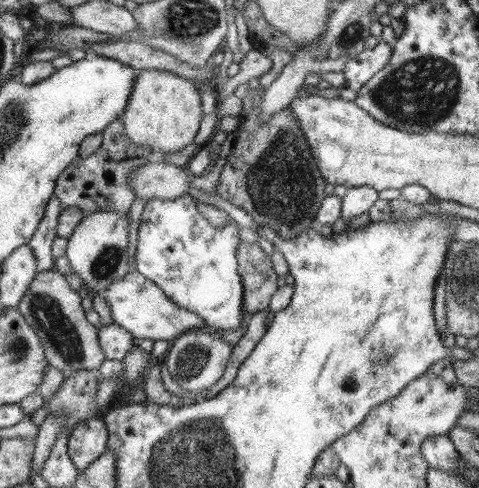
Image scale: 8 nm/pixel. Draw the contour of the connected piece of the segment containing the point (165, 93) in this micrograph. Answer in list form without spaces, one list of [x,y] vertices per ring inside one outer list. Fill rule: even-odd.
[[[162,69],[137,70],[133,89],[130,93],[126,108],[121,116],[128,138],[139,144],[140,148],[149,150],[158,157],[163,153],[179,152],[188,144],[194,142],[195,136],[200,128],[200,120],[205,112],[202,108],[201,94],[196,88],[196,83],[186,80],[177,74]]]

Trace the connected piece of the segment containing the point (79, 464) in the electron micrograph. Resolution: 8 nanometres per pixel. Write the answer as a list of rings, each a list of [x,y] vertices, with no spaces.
[[[102,418],[80,422],[70,432],[67,442],[69,457],[78,471],[83,471],[107,450],[108,429]]]

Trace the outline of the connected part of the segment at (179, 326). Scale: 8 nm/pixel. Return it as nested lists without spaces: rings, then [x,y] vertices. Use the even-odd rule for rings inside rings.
[[[138,271],[128,272],[120,280],[115,280],[102,291],[112,316],[112,322],[125,328],[134,340],[167,340],[177,339],[183,332],[207,328],[204,319],[194,312],[180,308],[172,302],[165,292]]]

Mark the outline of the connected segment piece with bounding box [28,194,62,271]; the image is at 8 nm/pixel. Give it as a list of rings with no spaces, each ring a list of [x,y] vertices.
[[[52,195],[45,206],[44,216],[34,231],[28,246],[34,251],[38,271],[55,270],[55,258],[52,256],[52,245],[57,237],[57,226],[61,213],[61,200]]]

